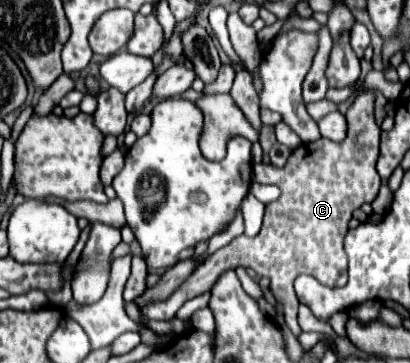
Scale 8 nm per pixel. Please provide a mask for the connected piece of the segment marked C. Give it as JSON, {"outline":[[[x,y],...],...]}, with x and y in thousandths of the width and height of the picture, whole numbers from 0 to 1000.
{"outline":[[[883,253],[854,287],[844,309],[844,386],[810,391],[780,380],[771,391],[732,397],[688,463],[620,452],[620,496],[634,507],[668,507],[688,529],[673,556],[649,562],[639,634],[620,656],[571,656],[556,678],[507,705],[410,826],[376,832],[341,865],[371,882],[420,882],[454,826],[507,804],[546,749],[590,733],[615,738],[629,760],[659,766],[659,804],[693,843],[698,893],[712,920],[727,926],[732,898],[722,887],[727,821],[717,804],[717,771],[732,755],[751,755],[795,788],[844,782],[849,716],[839,700],[839,650],[849,639],[849,612],[859,584],[893,556],[902,562],[927,518],[927,485],[917,474],[927,353],[912,331],[912,270],[912,253]]]}

